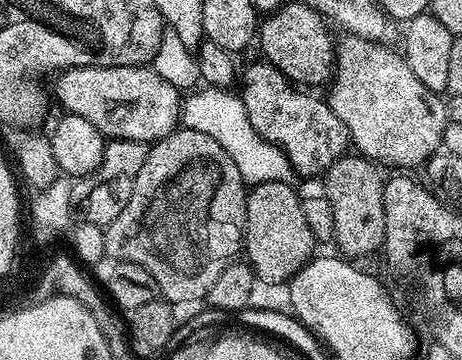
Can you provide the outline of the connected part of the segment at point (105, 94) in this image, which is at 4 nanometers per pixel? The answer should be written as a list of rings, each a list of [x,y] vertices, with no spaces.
[[[84,66],[68,68],[53,77],[54,96],[63,113],[85,118],[111,140],[135,140],[151,145],[179,127],[183,97],[150,66]]]

